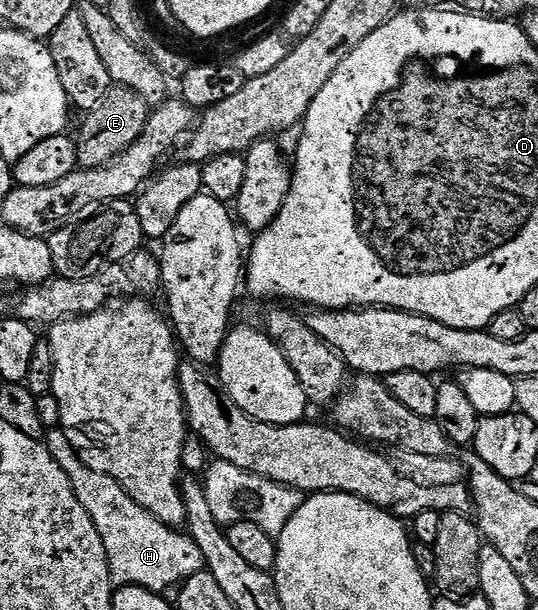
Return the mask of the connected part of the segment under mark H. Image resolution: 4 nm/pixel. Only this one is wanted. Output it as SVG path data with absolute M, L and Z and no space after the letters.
M63 429L47 430L46 444L50 455L54 455L62 471L66 471L74 487L74 495L78 495L78 503L82 503L90 519L94 519L94 527L98 527L98 535L102 535L102 543L106 547L112 580L117 586L141 585L153 593L163 594L164 589L171 585L179 586L201 572L202 558L196 540L179 528L163 525L157 517L150 515L150 511L134 503L129 493L118 481L110 479L110 475L102 475L86 467L76 448L64 438Z

